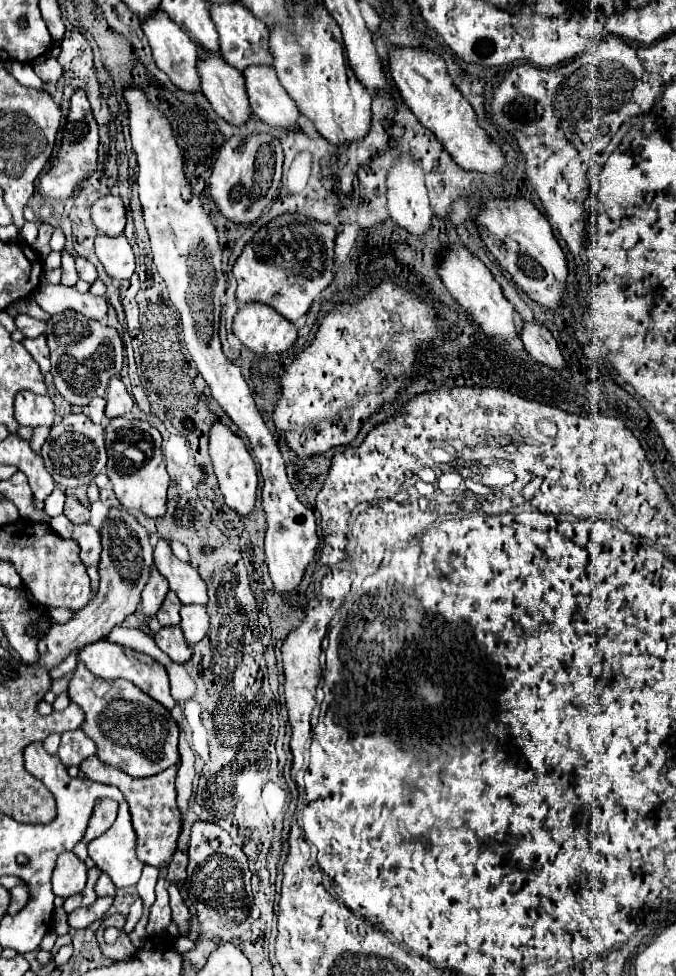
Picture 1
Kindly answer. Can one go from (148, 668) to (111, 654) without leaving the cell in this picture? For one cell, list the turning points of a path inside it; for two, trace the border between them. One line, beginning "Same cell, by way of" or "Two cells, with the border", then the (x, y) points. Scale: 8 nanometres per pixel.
Same cell, by way of (147, 669)

